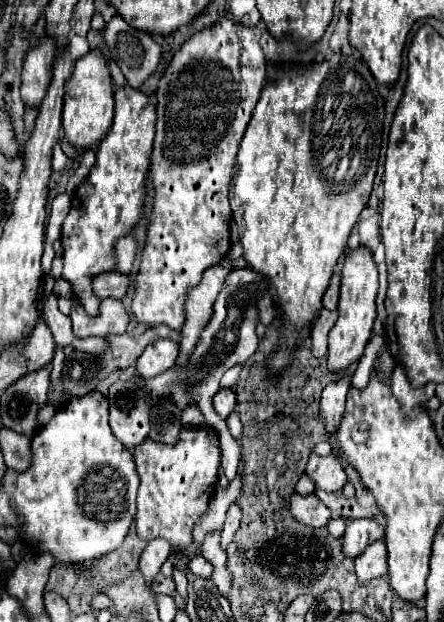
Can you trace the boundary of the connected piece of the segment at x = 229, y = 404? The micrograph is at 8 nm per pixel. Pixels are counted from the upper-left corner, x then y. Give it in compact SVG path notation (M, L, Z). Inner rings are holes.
M219 388L213 396L213 408L221 418L227 418L235 408L235 392L231 388Z

